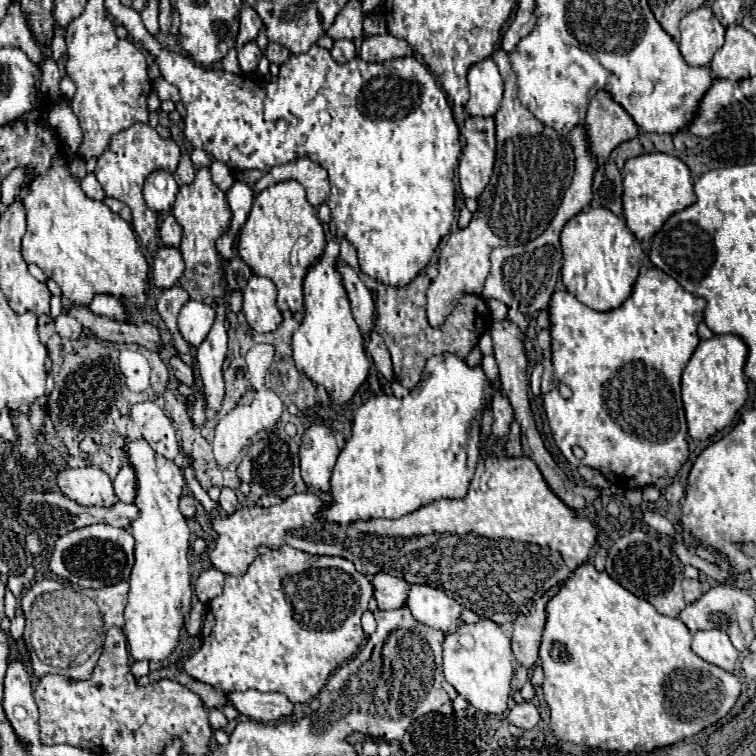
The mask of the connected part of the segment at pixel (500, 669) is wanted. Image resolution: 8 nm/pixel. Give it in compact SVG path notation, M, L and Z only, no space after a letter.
M478 620L474 624L462 624L460 630L448 634L442 642L444 676L456 688L456 692L468 700L476 710L484 714L504 714L508 710L510 680L514 676L514 656L510 638L496 622Z

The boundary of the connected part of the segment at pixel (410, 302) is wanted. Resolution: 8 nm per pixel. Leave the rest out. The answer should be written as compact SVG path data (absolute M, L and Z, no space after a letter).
M334 236L334 240L340 244L342 260L358 272L358 276L364 280L368 290L376 290L376 294L378 294L378 300L376 300L376 332L384 338L384 342L386 342L386 346L392 354L392 364L394 364L396 378L404 388L412 390L420 384L420 378L422 378L422 372L424 372L424 362L428 358L432 358L436 354L450 352L450 354L458 356L460 360L464 360L468 356L468 352L478 344L480 336L486 330L490 330L490 324L492 324L490 308L488 308L486 300L482 296L476 296L476 294L464 294L460 298L458 306L448 316L448 320L440 328L432 328L428 324L428 320L424 320L426 288L430 284L424 274L418 274L406 286L386 286L378 280L372 280L364 272L360 272L356 248L346 238Z

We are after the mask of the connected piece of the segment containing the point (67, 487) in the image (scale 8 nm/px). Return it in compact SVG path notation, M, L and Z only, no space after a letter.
M96 466L62 468L56 484L64 496L80 506L112 506L116 502L108 474Z

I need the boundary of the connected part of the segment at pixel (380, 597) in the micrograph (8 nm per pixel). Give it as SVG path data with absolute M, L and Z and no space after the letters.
M380 572L372 576L372 586L374 586L374 598L378 602L378 608L392 610L392 608L404 606L410 584L402 578L394 578L390 574Z

